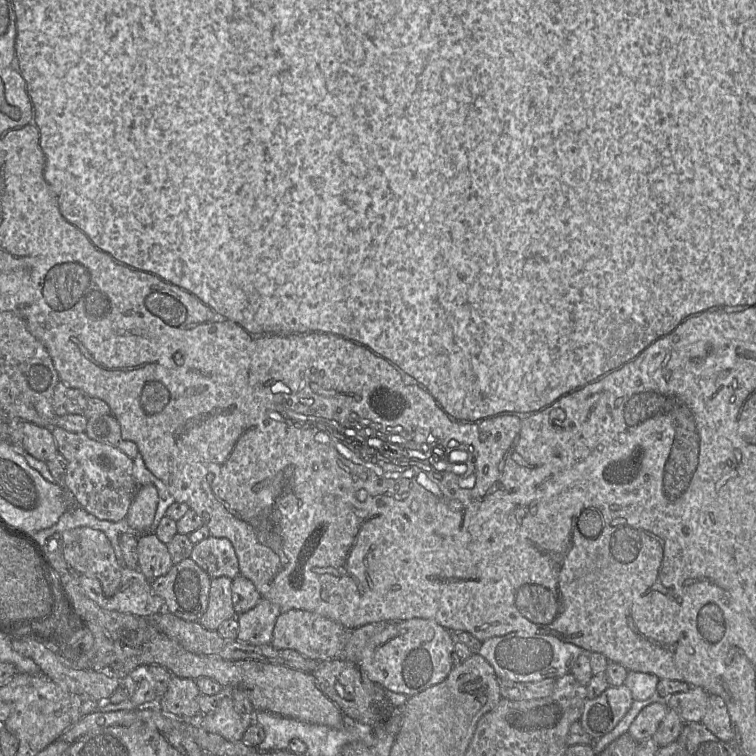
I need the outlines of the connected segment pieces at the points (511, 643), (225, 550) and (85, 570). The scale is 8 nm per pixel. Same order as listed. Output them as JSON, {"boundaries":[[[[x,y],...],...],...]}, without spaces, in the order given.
{"boundaries":[[[[517,631],[485,640],[478,654],[493,667],[499,680],[536,682],[546,678],[557,679],[570,673],[574,661],[584,652],[581,647],[552,635]]],[[[209,536],[193,546],[190,557],[211,579],[222,576],[234,579],[240,574],[234,547],[227,538]]],[[[77,527],[60,533],[62,552],[66,562],[79,574],[96,578],[102,585],[106,597],[112,597],[118,590],[123,564],[116,558],[114,549],[107,536],[89,527]]]]}

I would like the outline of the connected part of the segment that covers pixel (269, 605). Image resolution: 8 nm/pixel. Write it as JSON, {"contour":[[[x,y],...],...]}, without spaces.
{"contour":[[[262,598],[249,611],[236,615],[239,623],[237,639],[253,645],[270,644],[280,613],[278,605]]]}

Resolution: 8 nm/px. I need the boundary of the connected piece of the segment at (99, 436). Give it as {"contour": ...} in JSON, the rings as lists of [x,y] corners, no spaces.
{"contour":[[[112,414],[88,418],[84,433],[92,440],[118,448],[132,460],[139,454],[134,442],[121,437],[120,424]]]}

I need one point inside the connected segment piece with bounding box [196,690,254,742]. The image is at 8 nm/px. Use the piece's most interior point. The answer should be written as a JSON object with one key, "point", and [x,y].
{"point":[225,721]}

